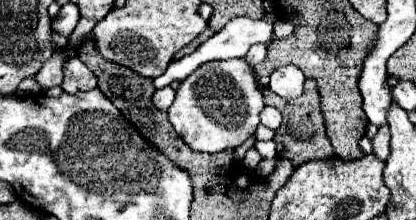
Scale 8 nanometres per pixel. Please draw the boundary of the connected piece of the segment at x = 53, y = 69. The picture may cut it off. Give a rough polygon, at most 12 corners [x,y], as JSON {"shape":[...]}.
{"shape":[[53,56],[35,80],[43,90],[63,82],[63,66],[73,56]]}

